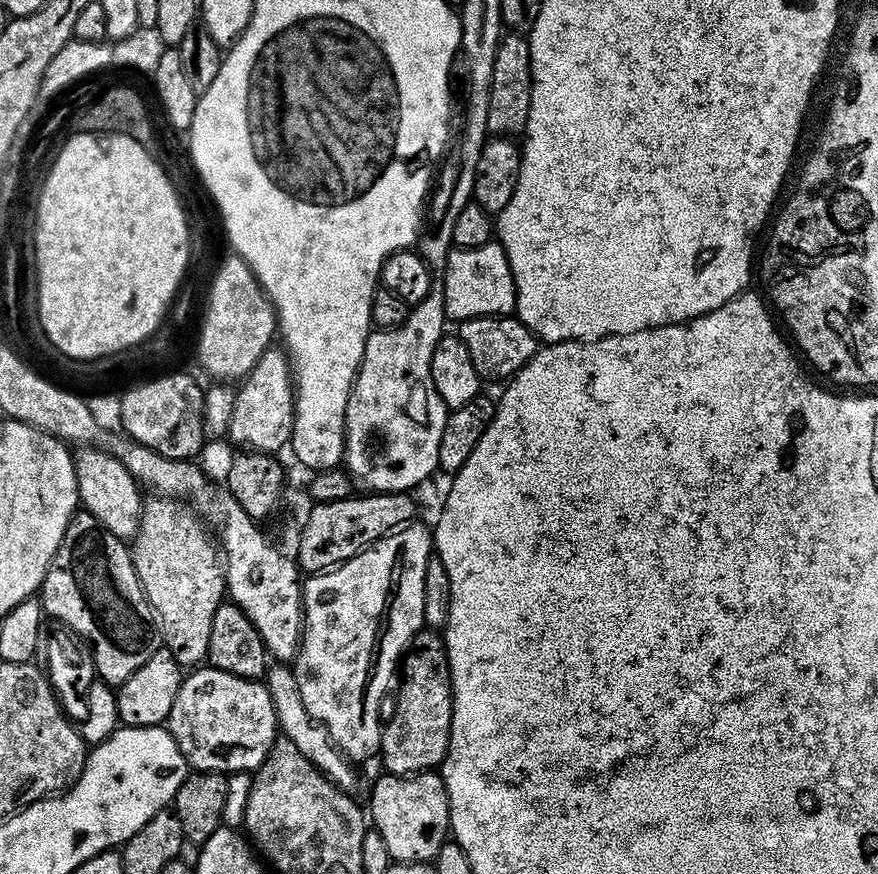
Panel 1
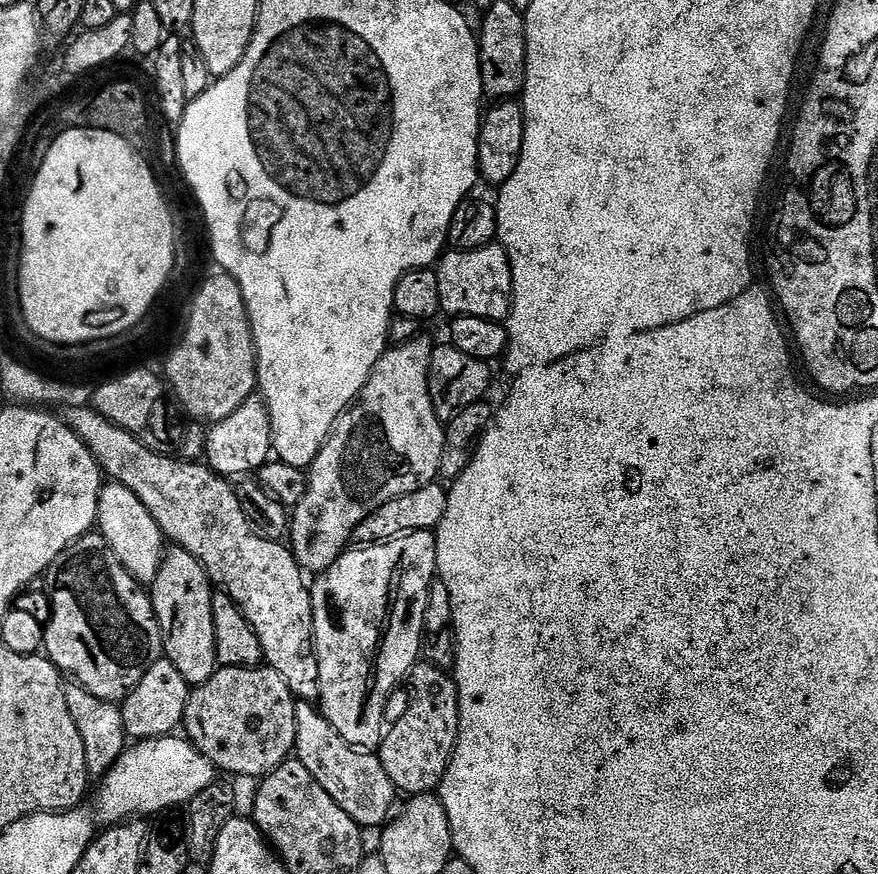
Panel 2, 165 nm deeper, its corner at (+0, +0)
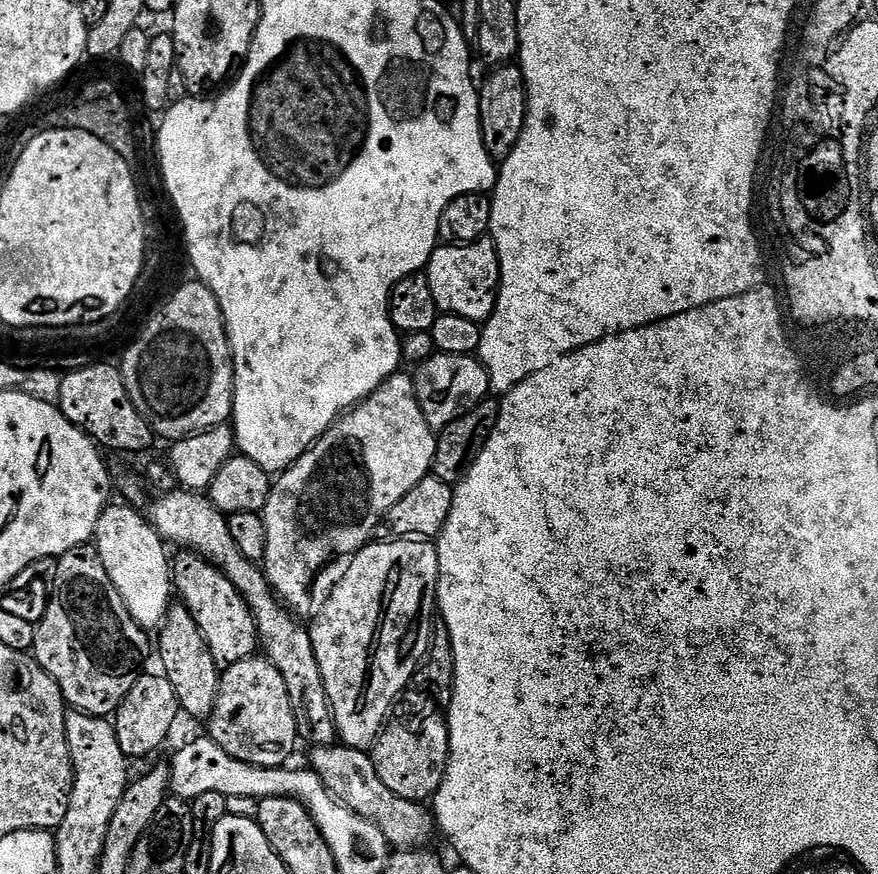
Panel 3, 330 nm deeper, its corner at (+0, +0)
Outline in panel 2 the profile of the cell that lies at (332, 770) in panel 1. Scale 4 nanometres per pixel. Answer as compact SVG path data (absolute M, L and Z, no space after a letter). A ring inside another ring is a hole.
M308 702L296 705L294 756L302 762L302 766L306 766L306 770L310 770L314 782L318 782L318 786L322 786L322 790L326 790L326 794L361 829L379 829L389 823L394 812L392 803L398 799L398 793L380 765L379 755L346 743L327 718Z

